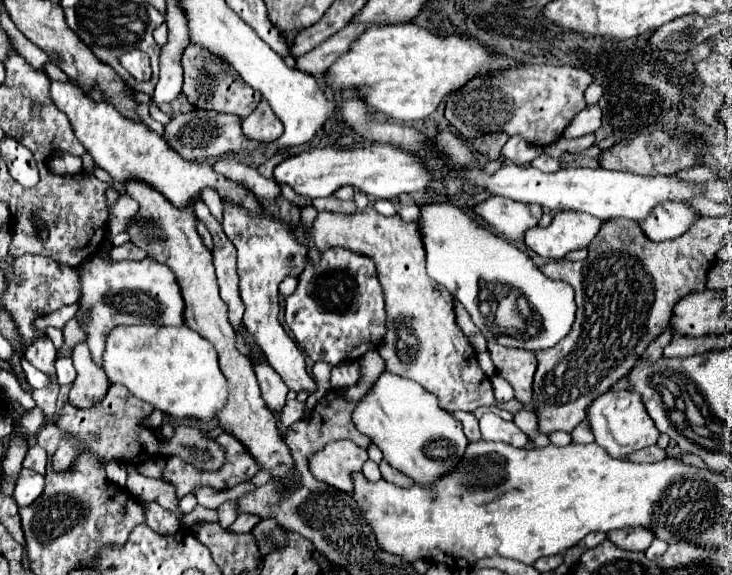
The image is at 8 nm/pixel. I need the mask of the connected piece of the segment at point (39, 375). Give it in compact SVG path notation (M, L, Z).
M22 358L22 368L26 372L26 378L28 378L28 384L34 389L42 389L46 386L46 374L38 368L34 368L32 364L26 362L26 358Z

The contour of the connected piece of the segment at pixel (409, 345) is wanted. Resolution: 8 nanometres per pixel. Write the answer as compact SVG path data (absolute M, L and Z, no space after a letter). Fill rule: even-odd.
M372 206L354 216L334 216L320 212L312 230L302 228L302 240L314 238L320 250L346 246L370 256L376 264L386 302L386 334L378 346L378 354L386 362L386 372L406 376L428 392L436 394L438 404L446 412L474 412L480 406L498 404L490 378L480 370L474 350L454 320L454 304L450 292L426 274L424 248L416 222L402 222L400 216L380 216Z

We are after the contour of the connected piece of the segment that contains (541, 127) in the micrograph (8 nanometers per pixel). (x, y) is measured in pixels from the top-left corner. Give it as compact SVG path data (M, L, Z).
M524 66L520 70L510 70L502 74L494 74L490 78L476 78L454 96L448 96L446 100L446 120L464 136L466 140L472 140L474 136L480 136L482 132L506 132L506 134L520 134L530 144L546 146L560 138L564 128L572 122L572 118L586 108L584 90L590 84L590 74L582 68L574 66Z

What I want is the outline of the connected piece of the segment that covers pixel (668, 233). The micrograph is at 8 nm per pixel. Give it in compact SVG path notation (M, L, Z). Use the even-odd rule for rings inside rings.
M662 204L662 208L654 208L654 212L640 222L640 226L650 240L662 242L686 234L698 218L700 214L690 206Z

